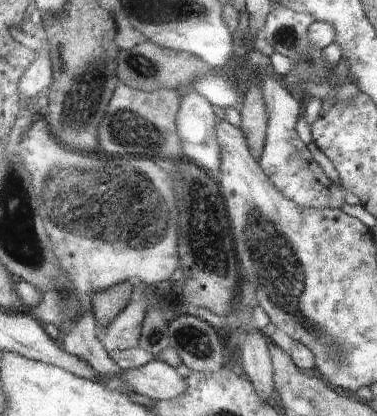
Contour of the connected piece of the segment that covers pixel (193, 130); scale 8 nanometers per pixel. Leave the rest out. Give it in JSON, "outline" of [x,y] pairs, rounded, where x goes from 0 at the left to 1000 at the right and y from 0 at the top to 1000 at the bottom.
{"outline":[[[509,212],[483,221],[483,243],[469,274],[469,313],[485,341],[485,370],[501,387],[523,389],[538,409],[578,428],[584,411],[584,356],[573,339],[573,293],[584,267],[576,264],[541,231]]]}

